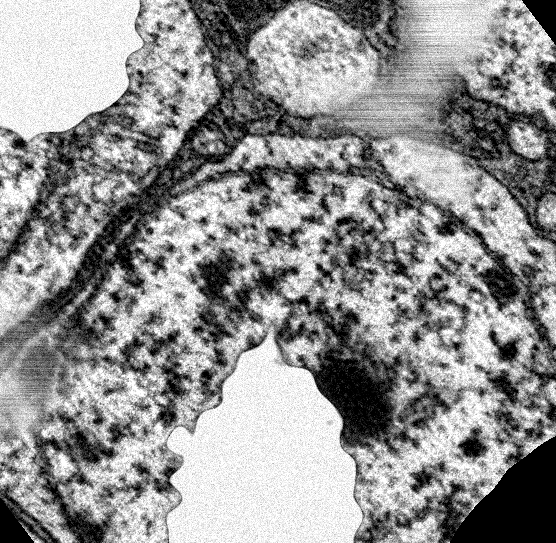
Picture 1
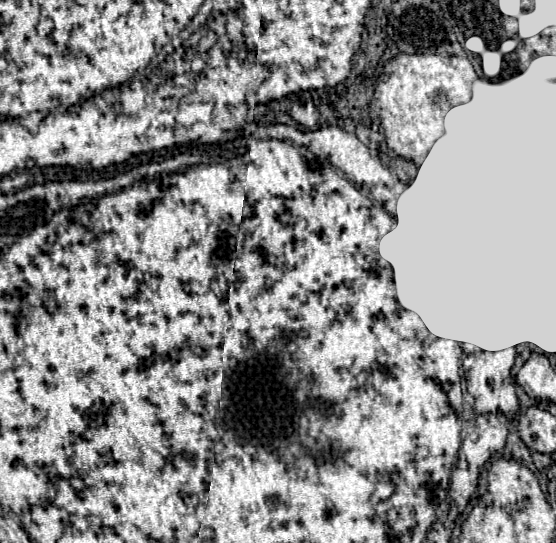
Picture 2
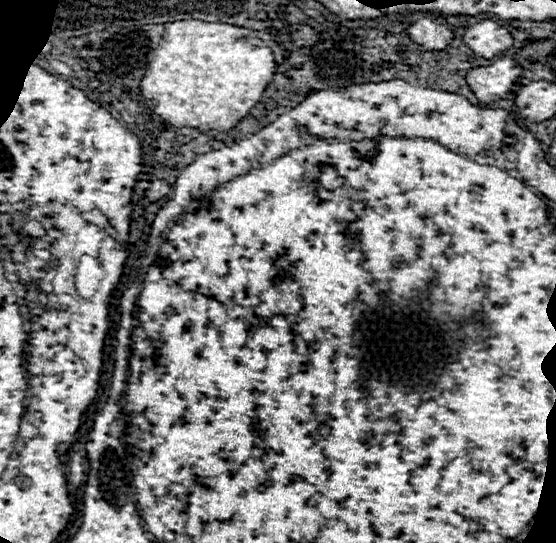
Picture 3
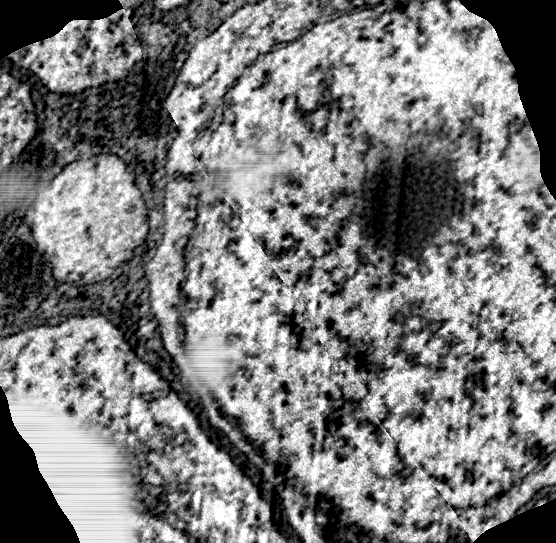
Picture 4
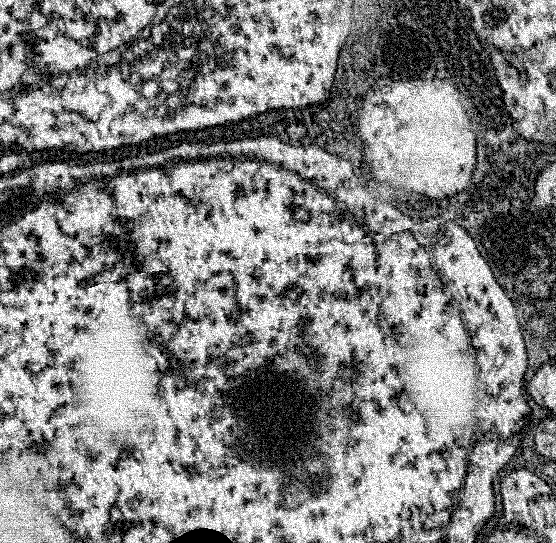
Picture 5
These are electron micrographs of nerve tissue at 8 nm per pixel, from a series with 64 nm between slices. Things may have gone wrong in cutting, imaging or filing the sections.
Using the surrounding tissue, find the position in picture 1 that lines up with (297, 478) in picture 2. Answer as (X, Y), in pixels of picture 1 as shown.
(425, 438)

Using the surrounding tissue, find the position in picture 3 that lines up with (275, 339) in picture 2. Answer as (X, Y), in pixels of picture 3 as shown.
(351, 309)

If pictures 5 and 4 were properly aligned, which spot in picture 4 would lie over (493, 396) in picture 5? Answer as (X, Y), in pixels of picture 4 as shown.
(285, 21)

